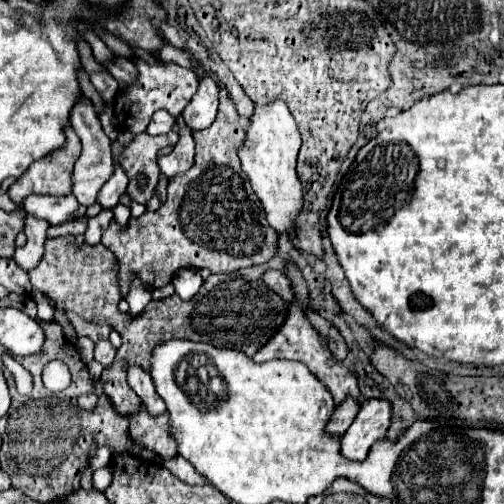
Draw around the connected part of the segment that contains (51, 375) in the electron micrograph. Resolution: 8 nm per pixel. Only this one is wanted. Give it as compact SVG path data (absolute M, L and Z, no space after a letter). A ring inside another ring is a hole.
M58 360L48 362L42 370L42 382L46 386L46 390L50 390L50 392L66 390L70 386L68 366Z

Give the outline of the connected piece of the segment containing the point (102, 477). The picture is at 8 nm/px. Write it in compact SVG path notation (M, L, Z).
M103 467L93 473L93 487L96 490L104 492L112 481L112 469Z

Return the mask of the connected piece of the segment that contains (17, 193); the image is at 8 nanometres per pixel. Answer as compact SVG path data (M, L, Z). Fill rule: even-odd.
M66 126L66 144L46 158L34 162L26 174L8 188L8 196L14 204L22 204L22 200L30 194L72 194L72 170L78 154L80 140L74 134L72 126Z

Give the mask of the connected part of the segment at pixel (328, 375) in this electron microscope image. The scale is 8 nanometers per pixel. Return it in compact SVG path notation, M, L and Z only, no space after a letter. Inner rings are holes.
M286 260L284 262L284 276L292 282L292 294L294 294L294 300L288 302L288 310L286 310L286 320L282 322L282 326L278 328L278 332L274 332L274 336L270 338L270 342L266 342L266 346L262 346L254 356L252 360L254 362L266 362L266 360L276 360L276 358L286 358L286 360L298 360L298 362L304 362L310 372L314 376L318 376L326 388L334 394L334 400L336 404L340 404L344 400L346 394L358 398L360 392L358 392L358 382L356 382L356 376L344 368L330 352L328 348L328 342L326 338L310 324L306 312L312 310L312 298L310 298L310 290L308 290L308 284L302 276L302 270L292 262L292 260Z

